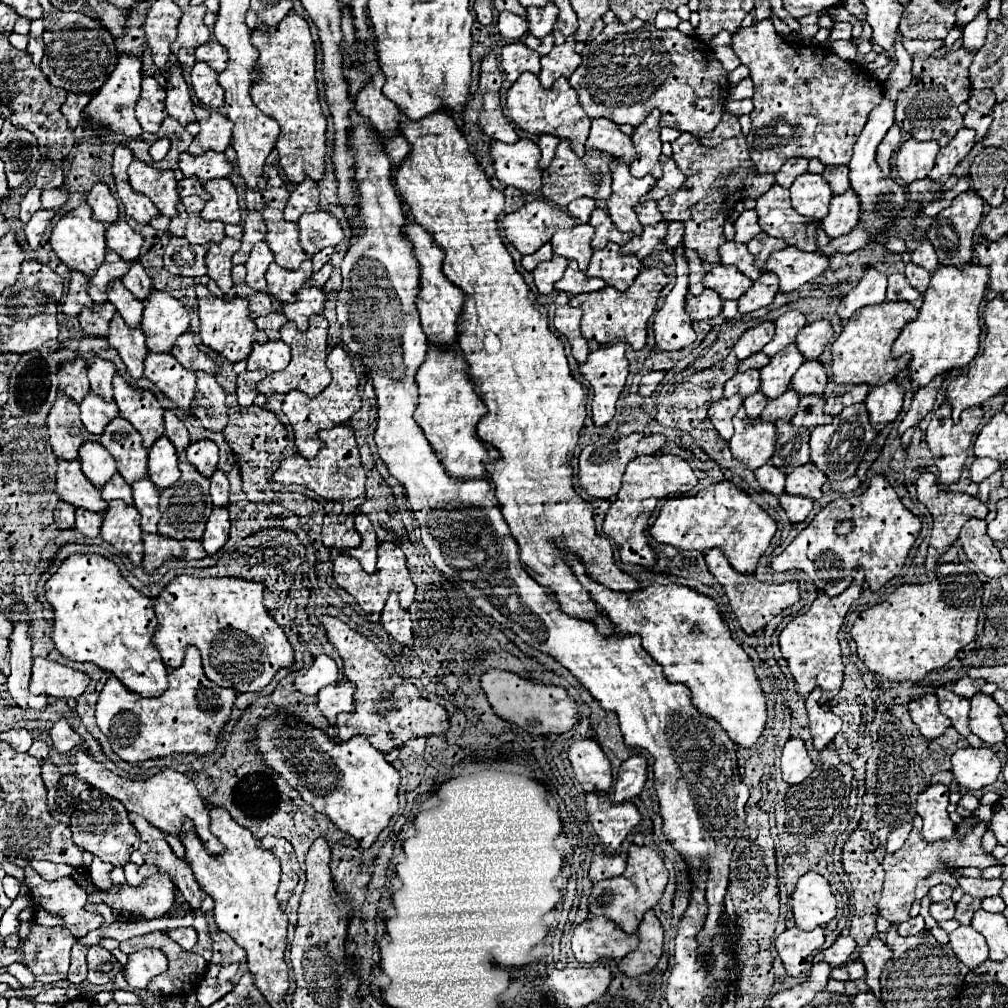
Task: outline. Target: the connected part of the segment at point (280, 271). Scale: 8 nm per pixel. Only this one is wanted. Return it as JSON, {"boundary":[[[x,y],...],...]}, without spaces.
{"boundary":[[[310,257],[302,261],[302,265],[296,271],[284,269],[276,263],[270,263],[268,271],[266,271],[266,281],[268,281],[268,289],[266,293],[270,293],[272,297],[276,297],[282,303],[292,303],[296,297],[296,291],[312,277],[312,261]]]}

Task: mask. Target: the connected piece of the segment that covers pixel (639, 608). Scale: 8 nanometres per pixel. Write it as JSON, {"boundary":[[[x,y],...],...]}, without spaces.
{"boundary":[[[568,555],[568,563],[578,581],[616,625],[616,631],[640,635],[644,651],[662,665],[666,679],[682,683],[692,691],[692,703],[700,713],[716,719],[736,745],[752,747],[756,743],[766,725],[766,697],[750,657],[730,637],[730,629],[720,617],[720,607],[714,599],[684,585],[662,587],[656,583],[642,591],[616,593],[600,583],[596,585],[576,555]]]}

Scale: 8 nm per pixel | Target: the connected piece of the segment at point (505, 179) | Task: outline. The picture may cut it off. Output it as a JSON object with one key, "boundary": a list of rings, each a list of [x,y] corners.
{"boundary":[[[518,139],[516,143],[490,143],[490,157],[494,161],[496,177],[504,185],[512,185],[526,193],[540,191],[540,149],[530,139]]]}

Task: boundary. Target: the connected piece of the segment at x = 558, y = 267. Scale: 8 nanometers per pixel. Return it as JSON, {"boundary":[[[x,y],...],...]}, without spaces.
{"boundary":[[[554,255],[550,261],[542,261],[542,263],[532,271],[540,295],[548,295],[548,293],[554,291],[554,283],[556,283],[558,279],[562,279],[562,275],[564,275],[564,271],[566,271],[566,265],[568,265],[568,259]]]}

